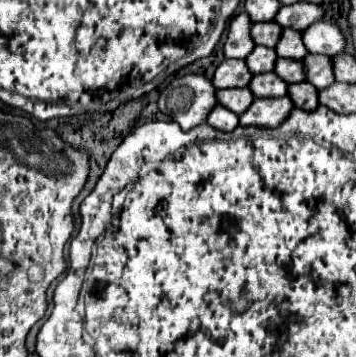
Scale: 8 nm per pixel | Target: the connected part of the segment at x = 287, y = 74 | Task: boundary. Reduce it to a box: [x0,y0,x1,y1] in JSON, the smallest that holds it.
[275,59,305,83]

